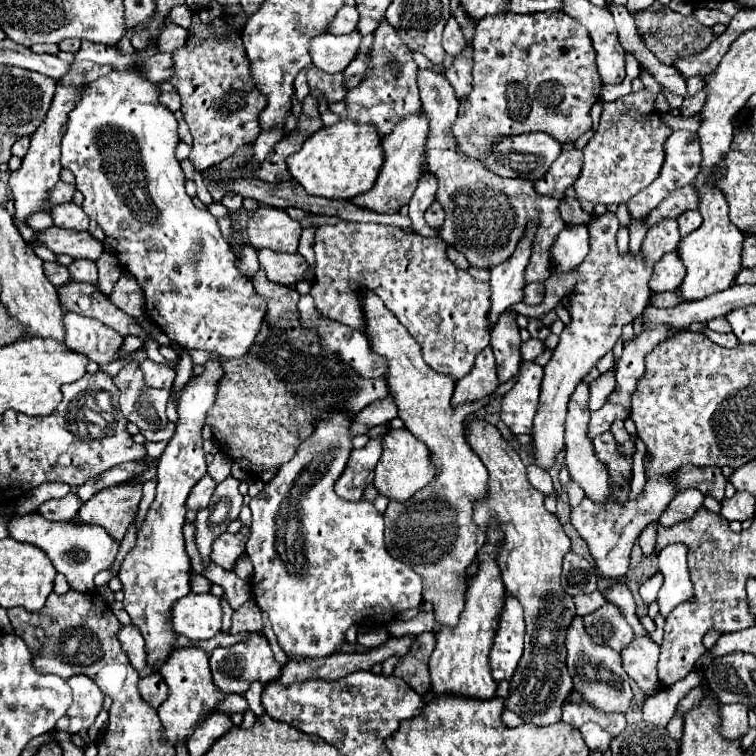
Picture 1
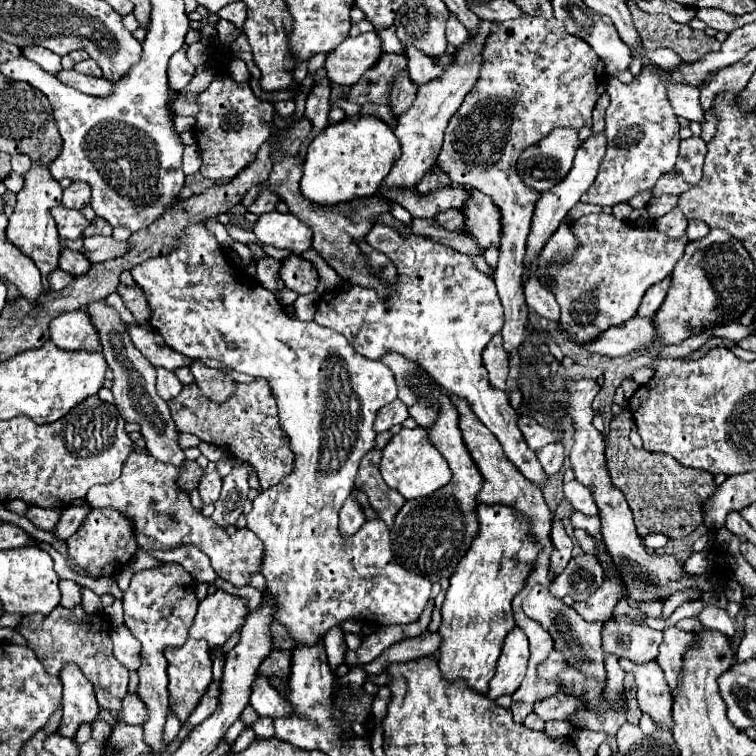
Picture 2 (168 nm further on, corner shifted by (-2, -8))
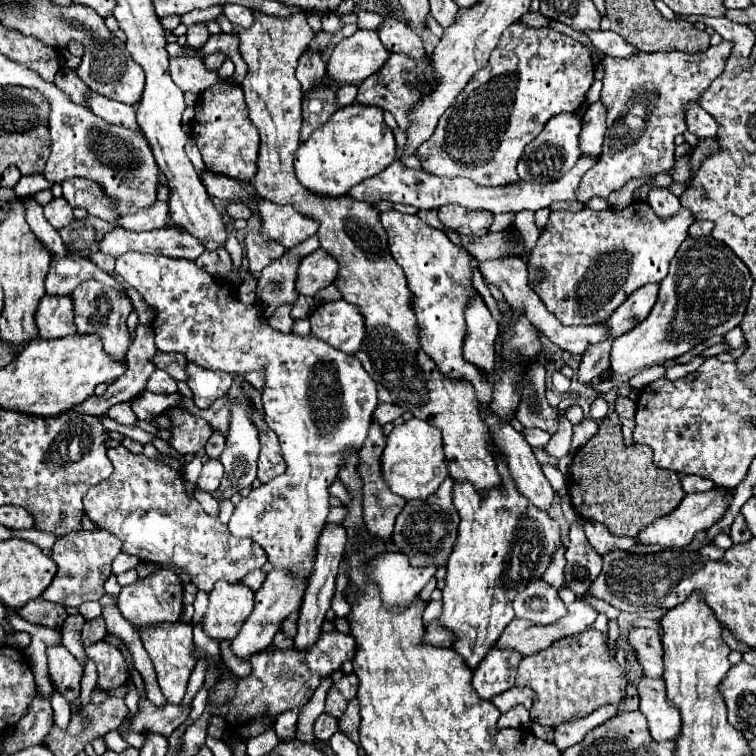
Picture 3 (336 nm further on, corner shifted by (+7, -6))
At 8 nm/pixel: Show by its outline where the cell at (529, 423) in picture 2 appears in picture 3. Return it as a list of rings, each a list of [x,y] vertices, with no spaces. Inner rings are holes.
[[[524,429],[522,435],[524,435],[524,439],[526,439],[532,447],[544,447],[544,445],[550,441],[550,437],[552,437],[552,435],[548,435],[546,431],[542,431],[542,429]]]

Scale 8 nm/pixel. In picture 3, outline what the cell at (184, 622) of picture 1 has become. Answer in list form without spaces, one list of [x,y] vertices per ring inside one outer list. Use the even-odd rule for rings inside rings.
[[[218,581],[210,591],[210,603],[200,623],[208,637],[232,641],[252,609],[254,593],[246,585]]]

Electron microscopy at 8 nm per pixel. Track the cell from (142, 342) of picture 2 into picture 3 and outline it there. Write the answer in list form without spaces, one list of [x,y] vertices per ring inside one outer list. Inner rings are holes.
[[[158,351],[154,357],[154,365],[158,369],[164,369],[170,377],[174,377],[176,381],[186,381],[186,357],[182,357],[182,353],[162,353]]]

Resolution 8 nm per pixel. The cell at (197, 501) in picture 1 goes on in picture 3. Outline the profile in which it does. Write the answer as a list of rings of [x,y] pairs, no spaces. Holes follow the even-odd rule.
[[[210,459],[208,463],[204,463],[202,473],[200,473],[198,481],[196,481],[198,489],[200,489],[200,491],[206,491],[206,493],[214,493],[214,491],[218,489],[218,485],[220,485],[222,473],[224,473],[222,463],[216,461],[216,459]]]

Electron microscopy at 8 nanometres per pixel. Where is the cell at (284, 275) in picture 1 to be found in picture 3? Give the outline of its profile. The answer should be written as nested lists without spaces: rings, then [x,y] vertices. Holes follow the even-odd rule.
[[[322,249],[302,257],[302,265],[298,267],[298,293],[314,297],[320,289],[328,287],[338,273],[338,263],[326,255]]]

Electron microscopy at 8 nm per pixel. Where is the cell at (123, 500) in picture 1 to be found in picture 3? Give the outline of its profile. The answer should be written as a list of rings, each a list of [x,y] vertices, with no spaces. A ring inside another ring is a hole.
[[[78,529],[78,533],[68,533],[66,537],[58,537],[52,547],[52,559],[58,565],[54,581],[48,585],[42,595],[46,601],[62,603],[78,607],[82,601],[98,601],[104,595],[104,581],[112,575],[110,565],[116,555],[122,551],[122,543],[106,529]]]

